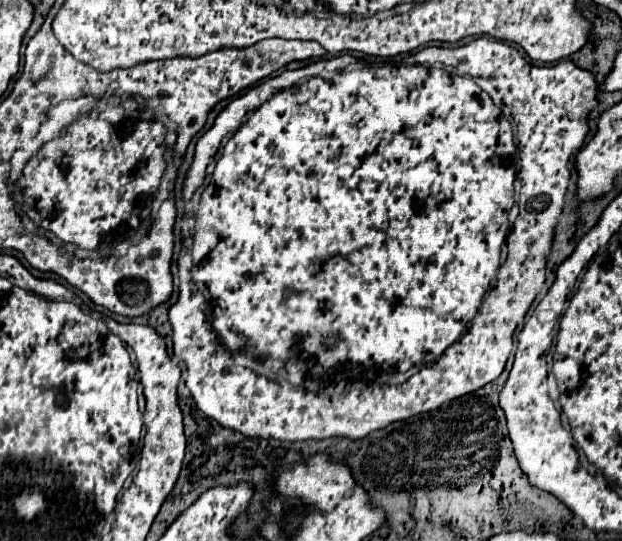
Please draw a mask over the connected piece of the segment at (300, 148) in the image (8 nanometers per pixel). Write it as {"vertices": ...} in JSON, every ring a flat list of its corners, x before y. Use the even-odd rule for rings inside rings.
{"vertices":[[476,38,466,46,454,50,458,50,458,66,462,66,462,70,470,70,470,74,466,76,471,78,448,74,446,70,430,70,426,66,400,66,400,68,382,66,382,68,358,68,352,72,342,72,342,70,322,72,320,62,310,64,312,74,310,70,284,72,276,78,270,78,254,86,256,98,266,100,260,108,256,108,250,114,250,106,254,106,252,88,250,88,240,98,234,98,220,112,214,126,198,140,194,156,198,156,208,170,208,166,214,164,218,146,224,140,224,136,232,134,240,126,240,130,224,146,222,156,218,158,216,170,212,174,212,180,202,192,200,210,198,210,198,228,192,248,194,268,192,268,193,257,192,260,178,259,177,261,179,284,190,285,194,278,194,288,180,288,179,285,178,302,168,312,174,330,172,336,174,356,186,362,188,366,186,386,192,392,196,406,208,418,216,420,224,428,254,438,296,442,296,440,322,440,332,436,346,436,352,440,360,440,370,432,380,430,396,420,406,420,414,414,436,410,444,402,470,394,490,384,502,374,504,364,512,352,514,330,524,318,524,314,528,312,530,304,534,302,534,298,540,293,545,282,546,254,552,248,554,226,558,224,558,218,562,214,564,194,570,182,570,170,568,170,570,156,578,152,580,146,584,144,588,132,586,116,598,104,596,100,598,84,588,70,582,70,572,62,558,62,554,66,534,66,526,62,516,48,506,46,492,38],[516,164,520,166,517,170,517,178,522,184,516,198,516,206,520,212,510,228,508,210,514,206],[504,240,508,246,508,258,500,266,500,246,504,244],[494,278,496,284,488,294,488,298,482,302]]}

